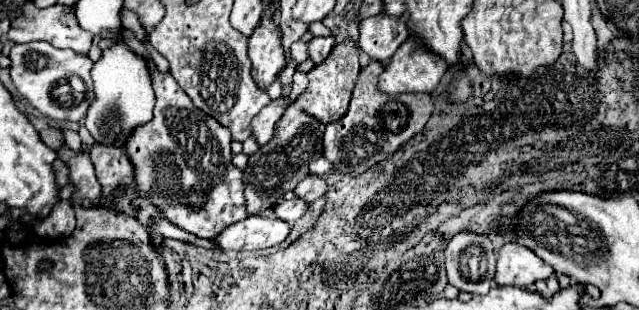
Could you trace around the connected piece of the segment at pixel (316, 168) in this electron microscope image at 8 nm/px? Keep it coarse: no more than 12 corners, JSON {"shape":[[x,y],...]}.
{"shape":[[325,157],[312,161],[310,174],[332,171],[333,165]]}

